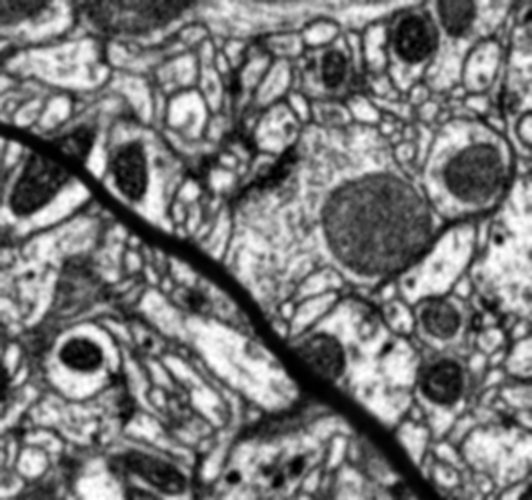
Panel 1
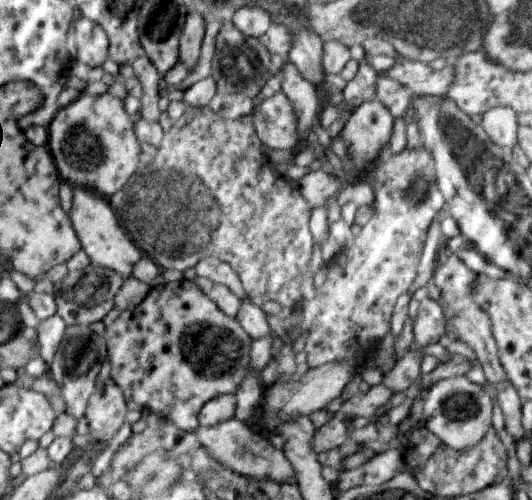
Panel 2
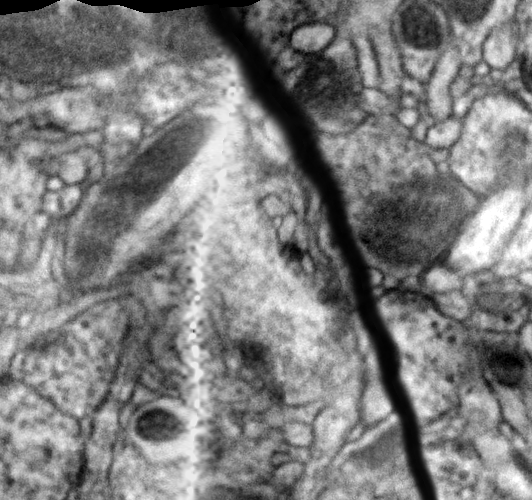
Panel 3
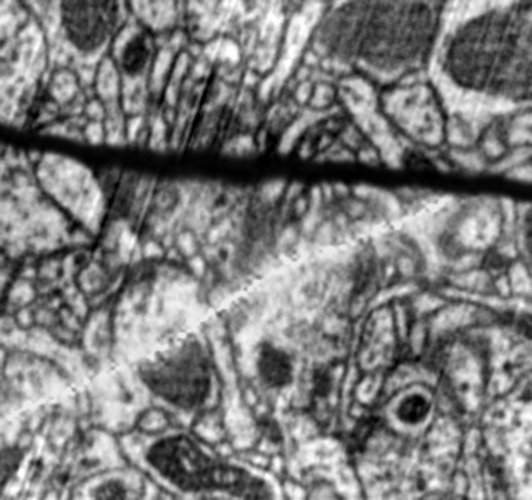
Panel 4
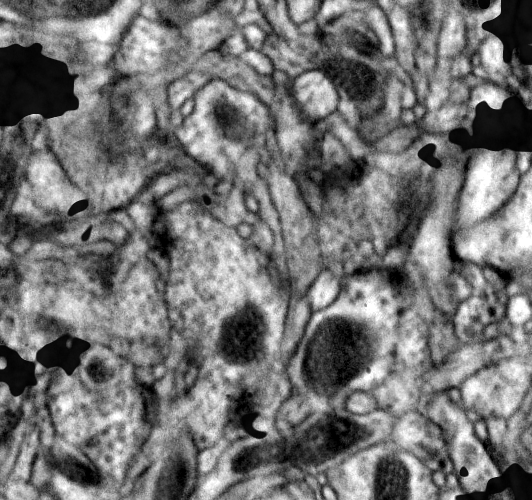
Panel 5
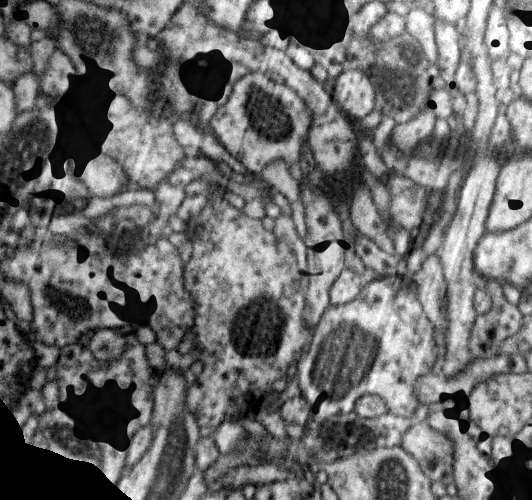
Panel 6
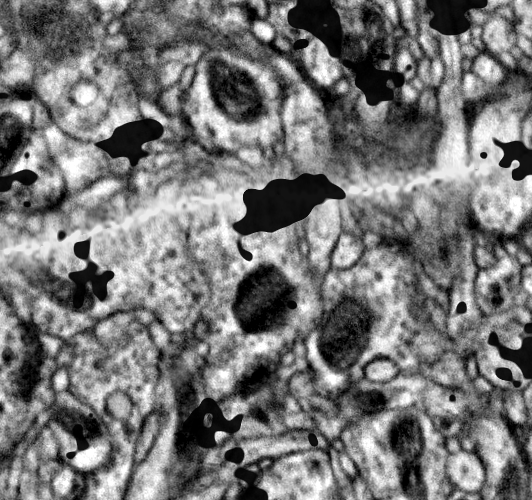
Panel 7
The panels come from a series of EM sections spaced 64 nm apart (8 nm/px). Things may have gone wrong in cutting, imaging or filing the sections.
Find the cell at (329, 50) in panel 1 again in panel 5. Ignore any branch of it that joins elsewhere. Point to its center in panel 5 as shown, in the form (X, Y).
(352, 60)

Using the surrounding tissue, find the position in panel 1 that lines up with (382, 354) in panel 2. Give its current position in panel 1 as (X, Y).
(170, 311)

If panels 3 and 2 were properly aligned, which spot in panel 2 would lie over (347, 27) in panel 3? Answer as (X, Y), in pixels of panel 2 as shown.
(223, 15)

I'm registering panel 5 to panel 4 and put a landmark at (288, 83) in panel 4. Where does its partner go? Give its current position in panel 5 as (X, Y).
(270, 29)

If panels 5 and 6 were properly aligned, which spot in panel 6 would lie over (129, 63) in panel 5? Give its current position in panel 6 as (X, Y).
(169, 46)

